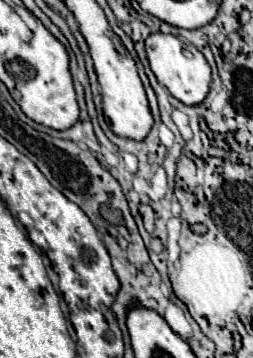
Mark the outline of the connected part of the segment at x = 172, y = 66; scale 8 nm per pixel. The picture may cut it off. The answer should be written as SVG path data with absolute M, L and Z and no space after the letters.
M157 32L157 34L149 36L149 40L145 40L145 48L147 48L147 58L151 64L151 70L155 72L157 80L179 102L183 102L187 106L197 106L205 100L205 96L209 94L209 88L211 88L211 66L195 46L187 46L171 34Z

